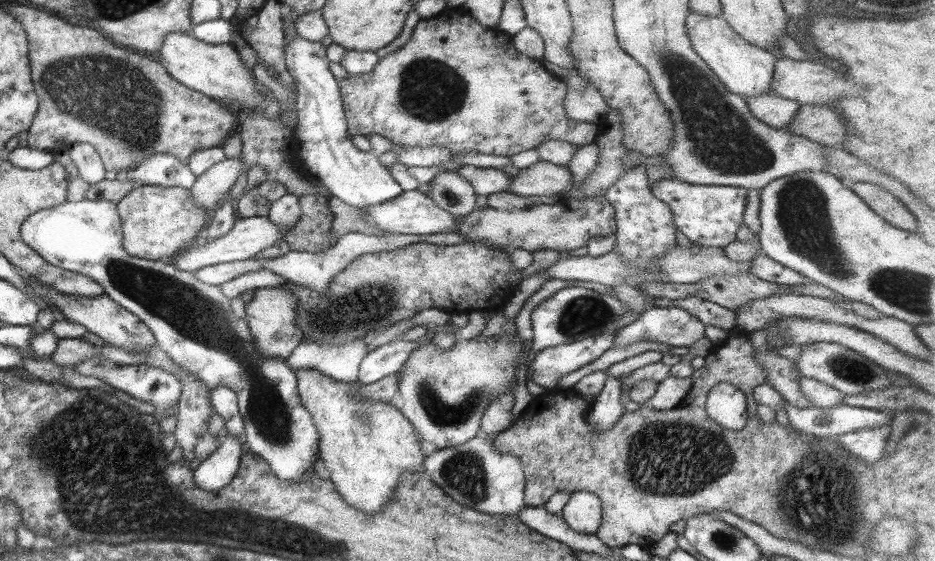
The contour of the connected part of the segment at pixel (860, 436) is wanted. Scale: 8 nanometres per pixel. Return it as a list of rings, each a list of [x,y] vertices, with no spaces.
[[[879,425],[841,434],[834,439],[862,463],[869,464],[883,456],[889,435],[890,425]]]

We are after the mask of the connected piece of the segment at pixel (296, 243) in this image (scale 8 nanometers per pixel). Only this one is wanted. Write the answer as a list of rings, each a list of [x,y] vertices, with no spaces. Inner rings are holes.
[[[306,194],[298,197],[300,218],[289,228],[283,240],[291,251],[316,253],[336,242],[330,234],[332,213],[323,194]]]

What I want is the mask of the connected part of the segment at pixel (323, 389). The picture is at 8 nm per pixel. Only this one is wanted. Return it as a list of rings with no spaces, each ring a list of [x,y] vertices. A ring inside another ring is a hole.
[[[295,369],[297,394],[301,407],[309,413],[311,422],[318,434],[318,458],[323,460],[325,470],[335,490],[350,507],[358,511],[374,513],[378,511],[390,497],[401,473],[417,473],[416,466],[423,463],[420,440],[412,428],[412,424],[398,410],[393,402],[365,402],[355,400],[352,392],[358,388],[358,381],[352,383],[339,382],[325,376],[315,369]]]

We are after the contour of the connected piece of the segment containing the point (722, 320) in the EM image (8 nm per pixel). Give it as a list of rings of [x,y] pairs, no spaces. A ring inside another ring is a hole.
[[[697,297],[674,299],[673,301],[666,298],[653,299],[653,307],[667,308],[670,306],[687,311],[689,315],[696,317],[705,326],[710,325],[721,330],[731,330],[736,326],[733,311],[707,300]]]

